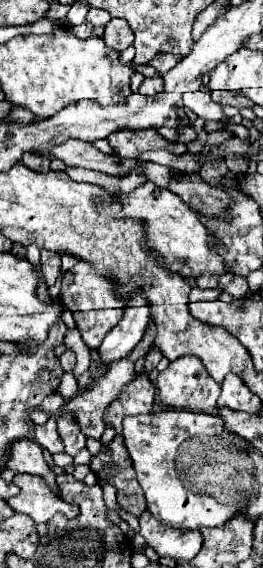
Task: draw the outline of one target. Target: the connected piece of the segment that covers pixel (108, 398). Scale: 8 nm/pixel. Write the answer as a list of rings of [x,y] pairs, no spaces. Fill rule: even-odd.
[[[151,319],[145,331],[145,335],[143,335],[143,339],[141,339],[141,343],[131,351],[129,357],[111,363],[109,369],[107,369],[107,373],[105,373],[103,377],[97,377],[97,379],[93,381],[93,385],[91,385],[87,391],[79,393],[75,399],[71,399],[69,403],[65,403],[65,407],[63,407],[65,411],[63,411],[63,413],[73,413],[75,419],[79,421],[79,425],[81,425],[81,431],[83,431],[87,437],[101,439],[101,435],[103,435],[103,431],[105,431],[105,409],[121,395],[121,389],[125,389],[129,383],[133,383],[133,379],[137,377],[137,373],[135,373],[135,361],[145,359],[145,355],[147,355],[149,349],[153,347],[156,333],[156,325]]]

